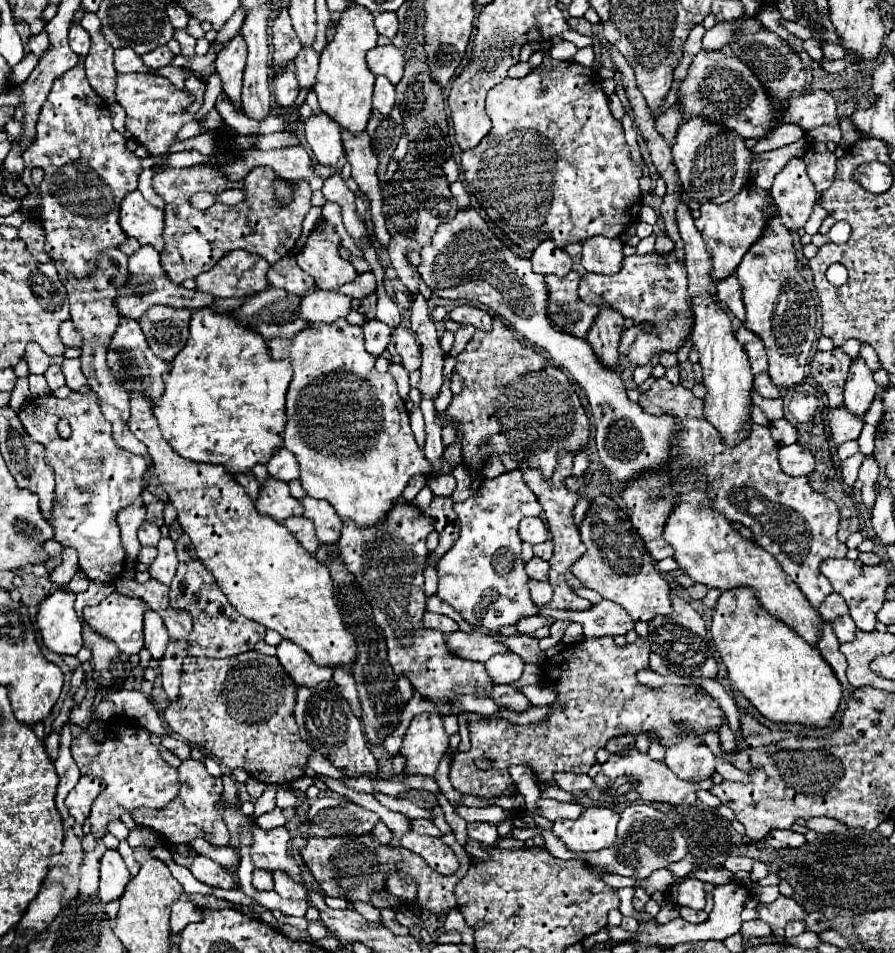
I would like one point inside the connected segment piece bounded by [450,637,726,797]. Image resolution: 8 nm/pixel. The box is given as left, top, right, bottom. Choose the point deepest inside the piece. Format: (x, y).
(596, 679)

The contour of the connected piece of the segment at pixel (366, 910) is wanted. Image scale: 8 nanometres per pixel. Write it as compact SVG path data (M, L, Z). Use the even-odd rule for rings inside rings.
M352 901L352 907L354 907L354 911L356 911L356 913L360 913L364 919L368 919L368 921L372 921L372 923L380 923L380 921L378 921L378 917L376 917L378 909L376 909L376 907L372 907L370 903Z

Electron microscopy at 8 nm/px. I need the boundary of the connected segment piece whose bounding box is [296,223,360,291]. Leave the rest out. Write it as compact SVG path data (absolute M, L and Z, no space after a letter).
M326 223L322 229L314 229L308 235L304 249L296 255L300 269L314 277L320 289L336 291L338 287L354 281L360 275L350 261L340 257L338 249L340 237L336 229Z

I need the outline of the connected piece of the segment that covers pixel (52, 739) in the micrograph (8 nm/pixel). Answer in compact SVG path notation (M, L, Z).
M50 733L50 737L46 739L46 753L50 755L50 759L54 761L58 757L58 745L60 745L60 733Z

